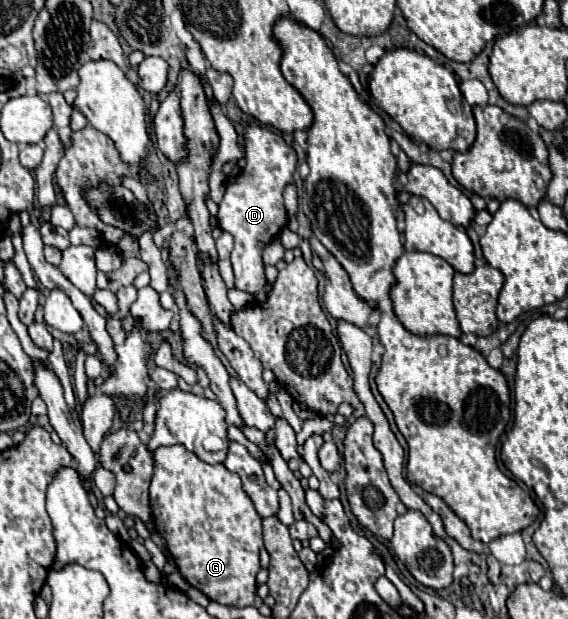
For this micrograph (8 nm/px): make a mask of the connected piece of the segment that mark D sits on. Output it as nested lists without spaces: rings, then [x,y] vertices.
[[[252,125],[244,131],[246,137],[246,167],[238,175],[236,183],[228,183],[224,199],[218,211],[218,225],[222,231],[234,235],[234,249],[230,255],[236,289],[258,293],[266,285],[262,249],[278,237],[282,227],[288,223],[288,213],[284,209],[282,191],[292,181],[296,171],[296,151],[276,133],[266,127]]]

